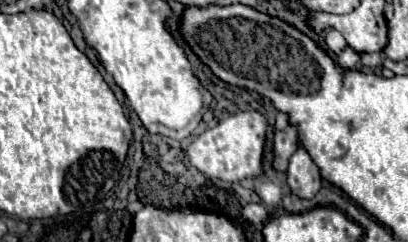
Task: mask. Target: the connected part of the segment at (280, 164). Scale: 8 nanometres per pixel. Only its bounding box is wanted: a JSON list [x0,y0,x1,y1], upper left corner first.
[271,126,297,172]

